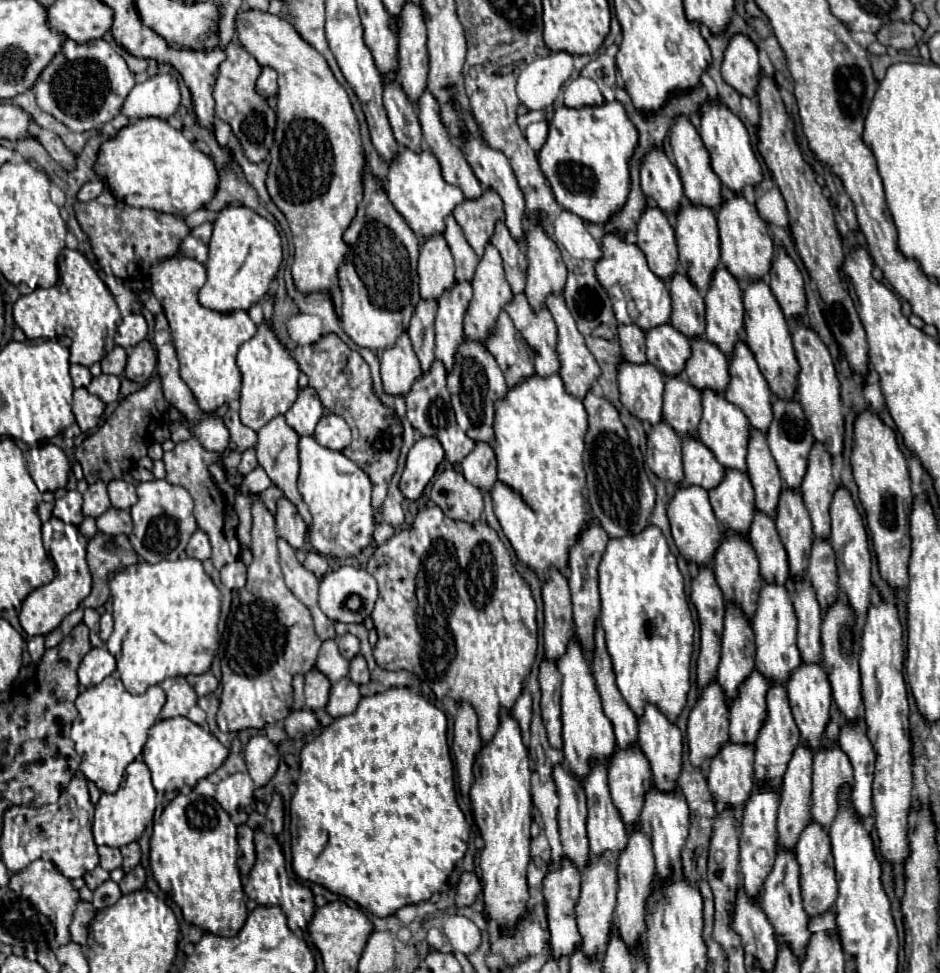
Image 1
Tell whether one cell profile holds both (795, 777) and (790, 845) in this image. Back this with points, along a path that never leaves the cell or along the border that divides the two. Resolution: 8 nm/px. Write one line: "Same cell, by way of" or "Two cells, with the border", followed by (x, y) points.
Same cell, by way of (794, 833)

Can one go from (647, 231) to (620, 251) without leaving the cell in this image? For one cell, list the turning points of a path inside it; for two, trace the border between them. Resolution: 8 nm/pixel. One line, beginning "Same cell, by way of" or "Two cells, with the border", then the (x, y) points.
Two cells, with the border (636, 244), (644, 253), (648, 268), (658, 278), (661, 278), (668, 284)

